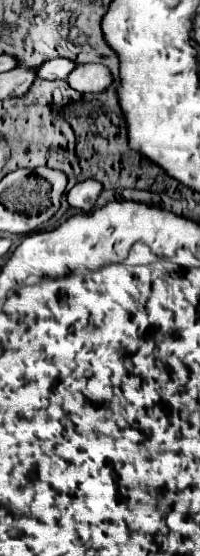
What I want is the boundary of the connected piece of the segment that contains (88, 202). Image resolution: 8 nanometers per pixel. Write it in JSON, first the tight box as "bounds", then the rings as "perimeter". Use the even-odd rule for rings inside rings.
{"bounds":[68,179,102,211],"perimeter":[[[90,179],[80,181],[68,191],[68,203],[70,207],[90,211],[96,205],[100,191],[102,191],[102,185],[98,185],[98,181],[90,181]]]}

